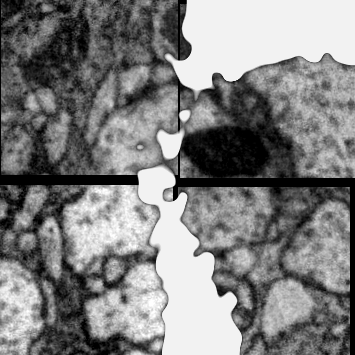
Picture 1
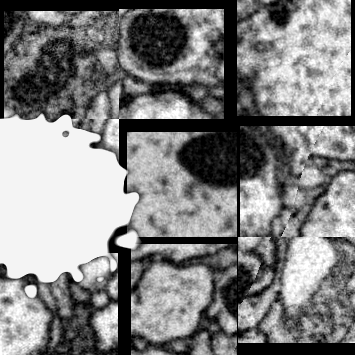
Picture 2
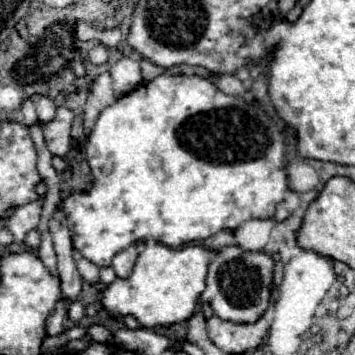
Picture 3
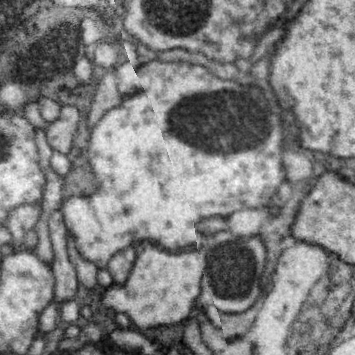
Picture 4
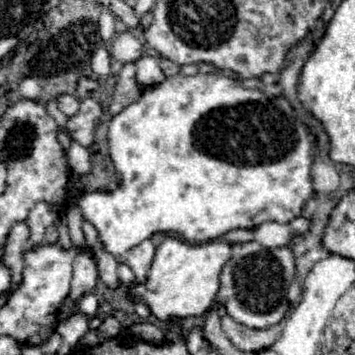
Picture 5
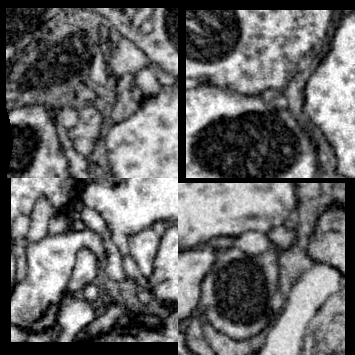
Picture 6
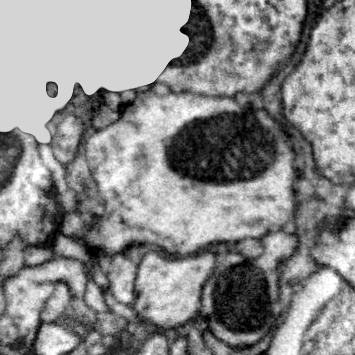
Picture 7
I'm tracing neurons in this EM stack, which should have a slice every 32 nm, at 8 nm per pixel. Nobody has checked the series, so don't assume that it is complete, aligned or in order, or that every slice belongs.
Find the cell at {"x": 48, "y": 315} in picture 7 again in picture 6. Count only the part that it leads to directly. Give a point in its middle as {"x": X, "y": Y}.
{"x": 87, "y": 266}

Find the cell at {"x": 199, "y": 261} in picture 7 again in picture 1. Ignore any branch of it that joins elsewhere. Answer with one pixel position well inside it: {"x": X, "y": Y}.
{"x": 150, "y": 302}

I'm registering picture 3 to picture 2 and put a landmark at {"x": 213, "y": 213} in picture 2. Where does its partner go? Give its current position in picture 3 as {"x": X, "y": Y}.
{"x": 210, "y": 191}

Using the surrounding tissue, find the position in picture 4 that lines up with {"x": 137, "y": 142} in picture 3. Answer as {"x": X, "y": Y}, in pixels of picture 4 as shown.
{"x": 139, "y": 144}

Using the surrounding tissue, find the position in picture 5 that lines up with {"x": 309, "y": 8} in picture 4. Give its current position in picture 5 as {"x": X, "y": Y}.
{"x": 334, "y": 20}

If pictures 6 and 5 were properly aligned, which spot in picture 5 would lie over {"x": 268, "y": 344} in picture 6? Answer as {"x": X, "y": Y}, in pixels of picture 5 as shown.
{"x": 287, "y": 336}

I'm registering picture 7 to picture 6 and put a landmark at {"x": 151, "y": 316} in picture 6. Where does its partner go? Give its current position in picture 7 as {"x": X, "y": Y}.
{"x": 129, "y": 343}

